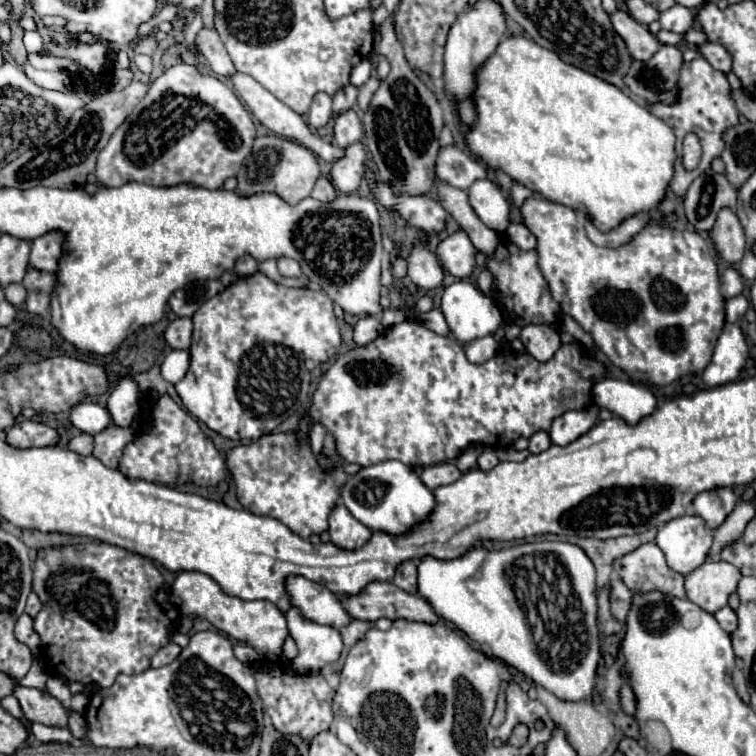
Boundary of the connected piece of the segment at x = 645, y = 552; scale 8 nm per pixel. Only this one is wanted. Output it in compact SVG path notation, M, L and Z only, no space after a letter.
M655 543L641 545L633 553L615 561L615 571L631 591L659 589L665 595L685 599L683 577L667 567L663 551Z

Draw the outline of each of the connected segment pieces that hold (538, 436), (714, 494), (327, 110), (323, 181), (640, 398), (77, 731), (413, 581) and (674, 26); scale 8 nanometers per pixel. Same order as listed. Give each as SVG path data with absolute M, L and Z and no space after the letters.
M537 431L529 437L529 453L541 453L551 447L551 439L547 431Z
M717 487L713 491L703 491L693 499L693 509L711 529L717 529L725 517L737 505L737 495L731 487Z
M317 93L307 113L307 121L311 127L325 127L329 117L331 117L331 97L325 93Z
M319 177L313 191L311 191L311 197L313 199L319 199L319 201L333 201L337 197L337 191L333 187L333 183L327 179L327 177Z
M605 377L593 383L593 401L599 407L607 407L611 413L617 413L631 425L651 415L657 407L655 395L645 385L615 377Z
M69 711L69 731L73 733L73 737L85 739L85 731L87 731L85 717L79 715L79 713L75 713L75 711Z
M407 559L407 561L399 563L391 581L393 581L393 585L397 585L403 591L415 593L415 587L417 587L417 561Z
M675 5L667 11L661 13L659 17L659 23L661 23L661 29L667 29L667 31L673 31L673 33L685 33L687 29L693 27L693 13L687 9L687 7L681 7L681 5Z

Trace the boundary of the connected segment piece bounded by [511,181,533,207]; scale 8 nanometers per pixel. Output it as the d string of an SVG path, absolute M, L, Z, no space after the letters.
M513 181L513 185L511 185L511 199L513 199L513 203L515 203L517 207L521 207L521 203L523 203L527 197L533 197L533 191L529 191L527 187L523 187L523 185L519 185L519 183Z

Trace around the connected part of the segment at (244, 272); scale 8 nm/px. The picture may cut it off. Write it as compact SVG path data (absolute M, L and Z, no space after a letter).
M241 257L235 265L235 271L239 277L249 277L257 271L257 261L253 257Z

